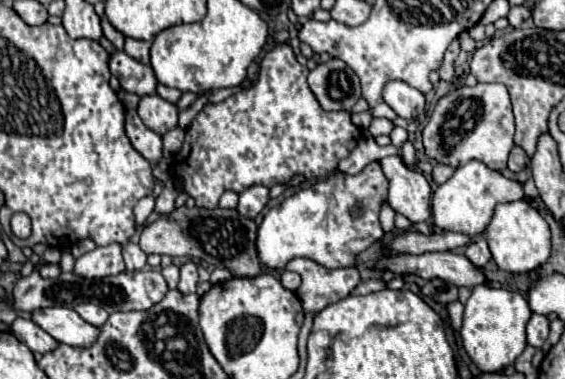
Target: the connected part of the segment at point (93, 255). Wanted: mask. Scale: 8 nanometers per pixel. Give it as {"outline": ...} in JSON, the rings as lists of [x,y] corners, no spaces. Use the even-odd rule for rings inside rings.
{"outline":[[[99,246],[93,252],[87,252],[75,260],[73,274],[81,278],[105,278],[125,270],[121,258],[121,246]]]}

